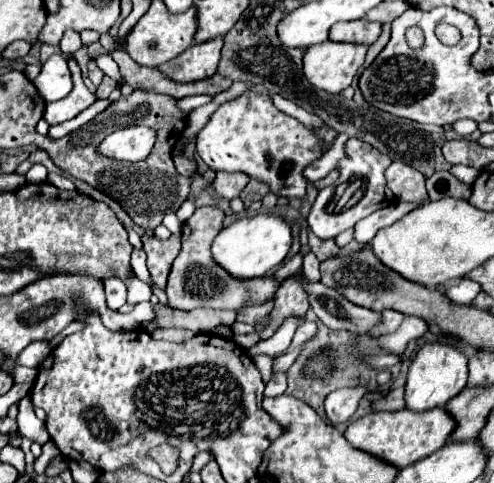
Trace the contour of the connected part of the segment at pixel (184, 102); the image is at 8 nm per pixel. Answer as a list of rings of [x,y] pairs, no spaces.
[[[204,94],[198,95],[198,97],[184,97],[184,99],[178,101],[178,107],[180,107],[182,111],[186,111],[186,113],[192,113],[192,109],[202,107],[202,105],[206,105],[206,103],[210,103],[210,101],[212,101],[212,97]]]

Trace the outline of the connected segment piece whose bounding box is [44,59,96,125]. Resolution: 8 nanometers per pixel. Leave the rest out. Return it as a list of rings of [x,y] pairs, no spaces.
[[[74,59],[68,61],[70,65],[70,73],[72,73],[72,81],[74,81],[74,89],[60,101],[52,101],[46,103],[46,111],[44,111],[44,119],[50,125],[60,125],[72,117],[76,117],[80,111],[84,111],[86,107],[90,107],[96,101],[96,95],[92,95],[88,91],[88,87],[82,83],[80,77],[80,67]]]

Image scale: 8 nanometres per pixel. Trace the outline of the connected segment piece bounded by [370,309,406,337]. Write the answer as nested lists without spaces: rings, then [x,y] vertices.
[[[392,309],[384,311],[382,313],[382,323],[370,331],[370,337],[380,337],[380,335],[386,335],[386,333],[394,333],[404,319],[406,319],[406,315],[400,313],[400,311],[392,311]]]

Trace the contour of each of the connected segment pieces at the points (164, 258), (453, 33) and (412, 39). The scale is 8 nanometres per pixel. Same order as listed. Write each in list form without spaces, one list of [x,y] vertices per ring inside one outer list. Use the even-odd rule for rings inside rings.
[[[144,235],[142,243],[144,243],[144,251],[148,255],[148,271],[152,275],[152,281],[160,289],[164,289],[166,277],[170,273],[170,265],[176,259],[176,255],[180,253],[180,235],[172,235],[166,241],[160,241],[152,235]]]
[[[440,24],[435,30],[436,36],[444,45],[455,45],[458,43],[458,29],[450,24]]]
[[[410,27],[406,31],[406,41],[408,41],[408,45],[412,49],[420,49],[424,45],[424,33],[422,33],[422,29],[420,27]]]

